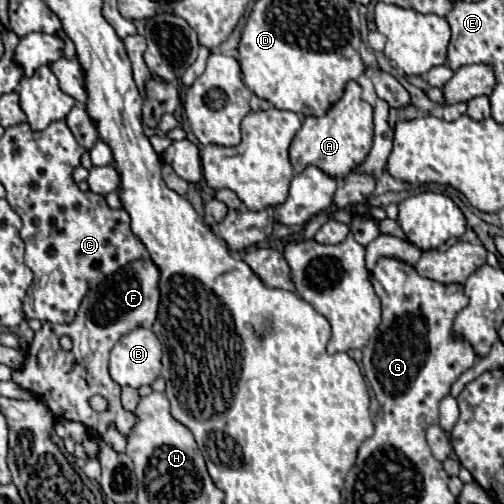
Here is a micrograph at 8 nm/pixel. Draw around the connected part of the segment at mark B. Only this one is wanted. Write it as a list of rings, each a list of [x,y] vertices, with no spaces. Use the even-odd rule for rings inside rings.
[[[148,328],[122,336],[110,352],[110,376],[120,386],[140,388],[152,384],[162,370],[162,344]]]

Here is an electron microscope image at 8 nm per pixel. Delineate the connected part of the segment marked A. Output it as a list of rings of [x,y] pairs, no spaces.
[[[350,80],[340,96],[324,116],[306,116],[302,128],[296,132],[290,144],[290,162],[296,172],[302,172],[306,166],[318,166],[330,176],[344,178],[346,174],[368,156],[368,148],[372,148],[374,136],[374,108],[362,100],[362,86],[356,80]]]

